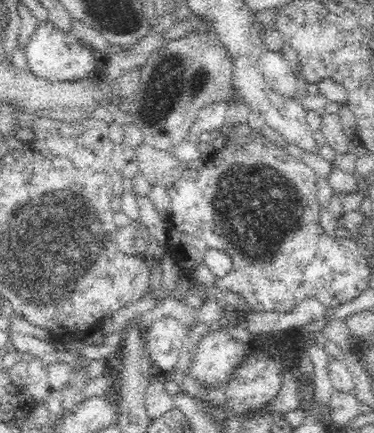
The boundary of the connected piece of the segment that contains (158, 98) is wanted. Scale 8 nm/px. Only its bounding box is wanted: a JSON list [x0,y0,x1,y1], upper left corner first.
[128,32,236,154]

